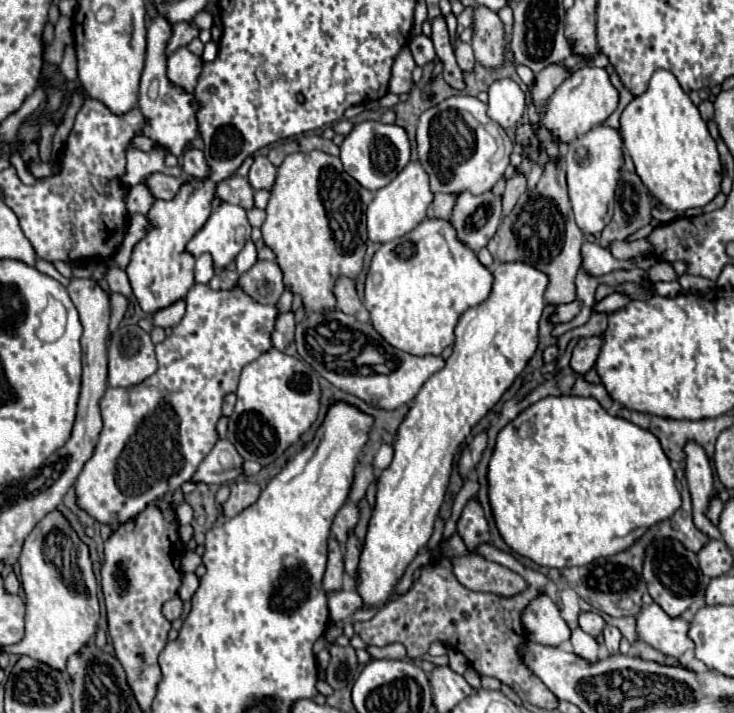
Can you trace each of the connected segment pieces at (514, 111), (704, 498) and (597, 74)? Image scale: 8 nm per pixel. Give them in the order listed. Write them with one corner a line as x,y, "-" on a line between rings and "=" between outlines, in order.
496,80
488,90
488,116
502,128
518,126
526,102
520,86
514,80
=
688,442
684,452
686,452
686,480
690,486
694,516
706,516
706,508
714,498
710,462
698,444
=
582,66
550,96
546,110
540,118
540,124
552,134
556,134
560,142
568,144
572,138
582,136
596,124
602,124
616,110
616,106
618,106
618,90
612,86
608,72
598,66

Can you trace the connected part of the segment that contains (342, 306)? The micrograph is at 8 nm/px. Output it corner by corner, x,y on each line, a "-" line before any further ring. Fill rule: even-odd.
340,278
340,280
336,282
334,294
336,294
336,298
338,298
338,310
342,310
344,314
354,316
358,322
370,322
370,314
368,314
368,310
364,308
364,304
360,302
352,280

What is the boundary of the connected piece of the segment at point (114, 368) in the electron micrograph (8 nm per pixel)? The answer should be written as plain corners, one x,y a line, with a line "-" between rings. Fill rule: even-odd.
140,326
118,328
108,346
108,384
134,386
156,372
156,356
150,334

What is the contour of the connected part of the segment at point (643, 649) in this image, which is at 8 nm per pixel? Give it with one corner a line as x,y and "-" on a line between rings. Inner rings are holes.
638,640
638,642
636,642
636,648
640,650
640,656
642,656
642,658
646,658
646,660
656,660
656,662
660,662
660,664
678,664
678,662
668,662
664,654
660,654
660,652
658,652
658,650
654,650
652,646
644,644
642,640

